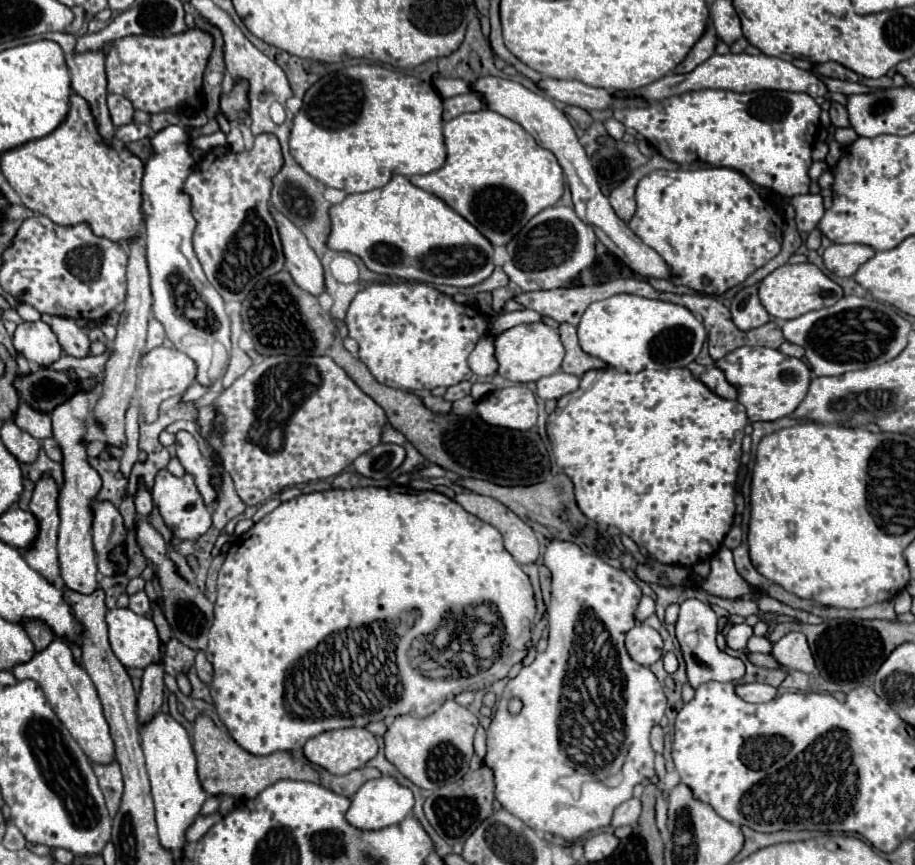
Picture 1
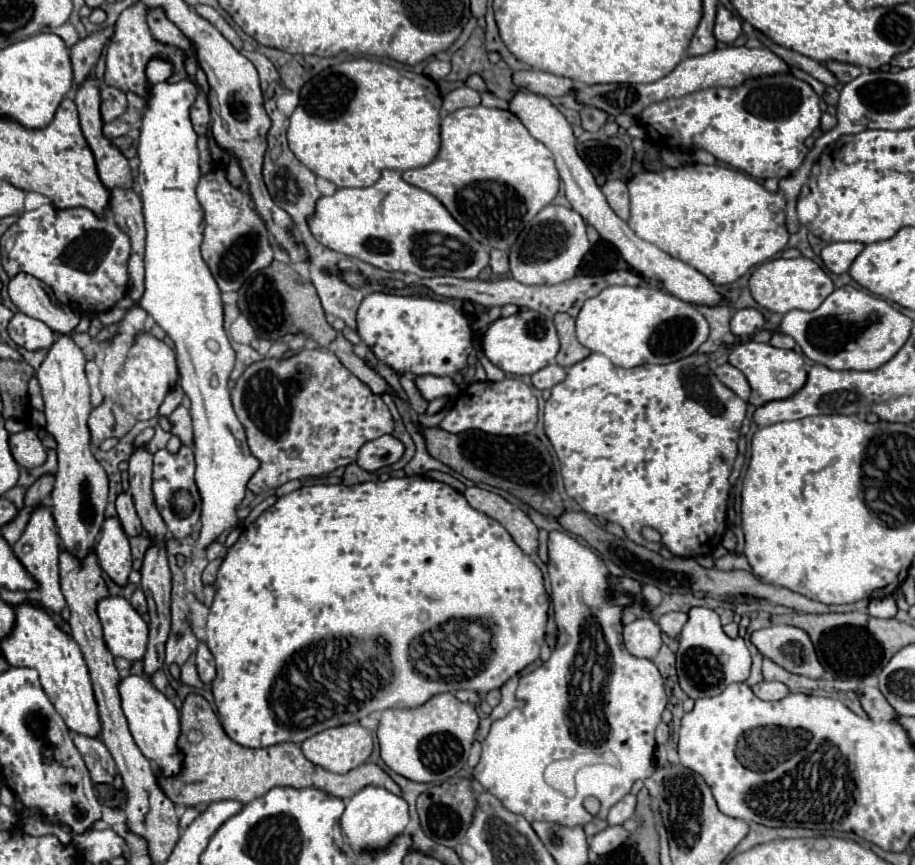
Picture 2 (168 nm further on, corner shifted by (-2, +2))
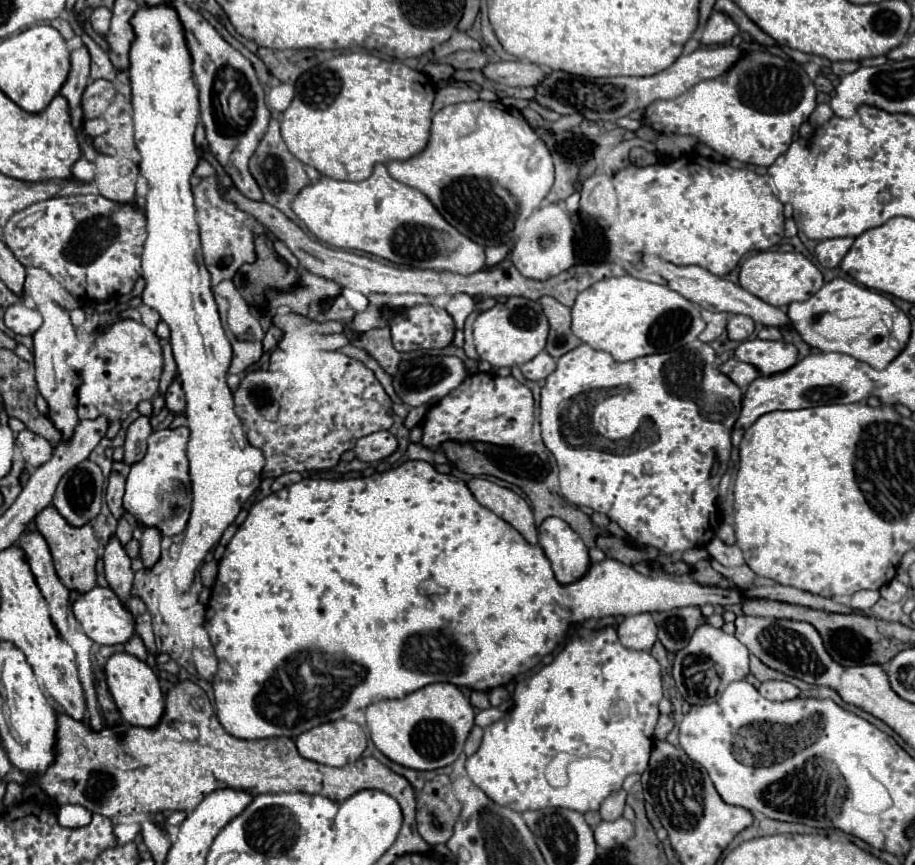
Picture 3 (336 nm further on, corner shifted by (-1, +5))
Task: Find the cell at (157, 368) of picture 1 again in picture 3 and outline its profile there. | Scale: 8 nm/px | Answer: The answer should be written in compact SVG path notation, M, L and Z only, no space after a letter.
M124 319L108 327L102 335L98 335L94 347L86 357L86 365L82 369L82 387L80 387L80 403L82 405L98 405L108 403L126 413L134 411L140 401L150 401L158 393L160 375L164 369L162 345L156 333L144 327L138 321Z

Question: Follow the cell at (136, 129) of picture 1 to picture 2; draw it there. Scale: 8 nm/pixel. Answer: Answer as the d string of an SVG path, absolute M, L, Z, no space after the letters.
M115 120L115 122L109 122L109 124L103 124L103 134L111 140L111 138L117 138L117 136L123 136L125 132L129 132L129 124L125 124L123 120Z

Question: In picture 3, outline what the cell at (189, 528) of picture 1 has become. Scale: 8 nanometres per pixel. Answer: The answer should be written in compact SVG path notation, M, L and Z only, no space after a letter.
M164 429L154 431L148 437L148 451L140 463L130 467L130 475L126 479L126 495L124 507L128 513L136 515L138 523L148 527L156 525L162 535L174 537L182 533L188 525L190 517L190 477L188 477L188 459L186 459L186 443L188 429Z

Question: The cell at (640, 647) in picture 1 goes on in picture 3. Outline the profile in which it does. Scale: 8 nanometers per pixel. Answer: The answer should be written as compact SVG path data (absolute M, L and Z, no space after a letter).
M650 613L630 615L618 625L618 639L624 647L636 651L650 651L656 643L658 627Z

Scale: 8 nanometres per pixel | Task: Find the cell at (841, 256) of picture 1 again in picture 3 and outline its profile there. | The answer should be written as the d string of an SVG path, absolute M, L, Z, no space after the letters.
M852 237L820 241L820 243L816 245L816 257L818 257L820 265L822 265L822 267L828 267L828 269L838 267L840 261L844 259L846 251L852 247L852 243L854 243Z

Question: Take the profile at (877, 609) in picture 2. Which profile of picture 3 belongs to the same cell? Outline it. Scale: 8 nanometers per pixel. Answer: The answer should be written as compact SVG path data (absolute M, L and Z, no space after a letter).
M858 591L852 595L852 609L854 611L868 611L880 599L878 591Z

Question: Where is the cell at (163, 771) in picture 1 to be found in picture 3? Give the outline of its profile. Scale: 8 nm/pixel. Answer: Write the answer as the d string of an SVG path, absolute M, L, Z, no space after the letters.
M116 653L108 659L106 667L106 681L108 681L108 689L114 697L114 703L124 719L126 725L132 727L144 727L144 729L154 729L162 715L164 715L164 693L160 689L160 681L154 675L154 671L140 659L128 655L128 653Z

